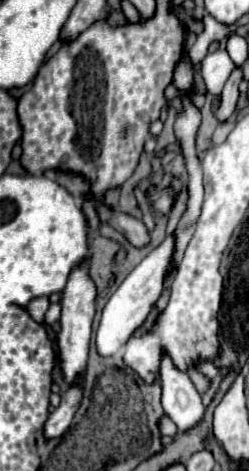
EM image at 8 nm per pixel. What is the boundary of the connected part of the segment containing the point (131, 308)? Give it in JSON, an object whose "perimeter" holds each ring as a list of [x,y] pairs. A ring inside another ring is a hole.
{"perimeter":[[[169,234],[161,246],[157,246],[125,280],[123,284],[117,288],[117,292],[109,298],[107,306],[103,308],[101,314],[101,322],[99,322],[99,330],[97,330],[97,350],[101,356],[113,356],[119,350],[123,350],[123,346],[127,344],[127,340],[133,336],[133,332],[147,320],[149,312],[155,308],[157,300],[161,298],[163,292],[163,282],[165,276],[171,274],[175,270],[175,234]]]}

